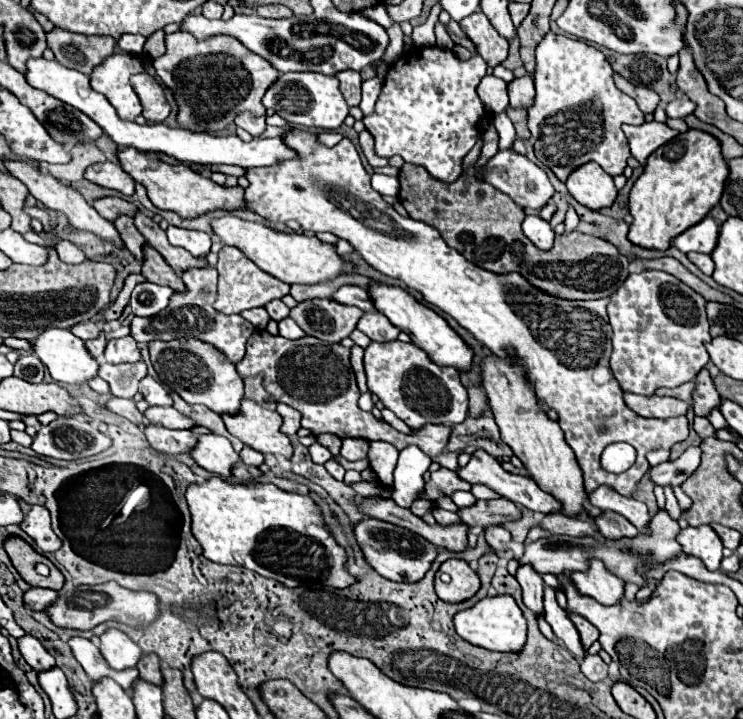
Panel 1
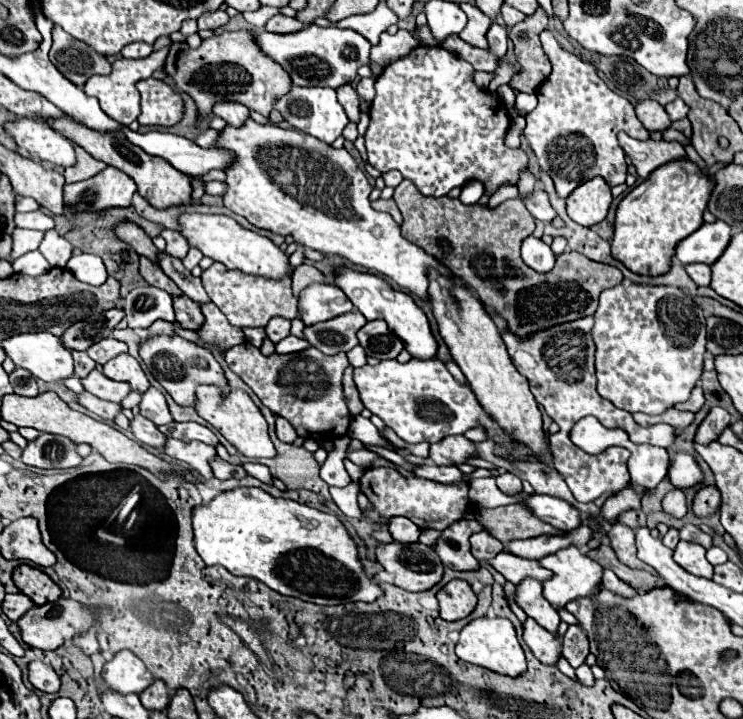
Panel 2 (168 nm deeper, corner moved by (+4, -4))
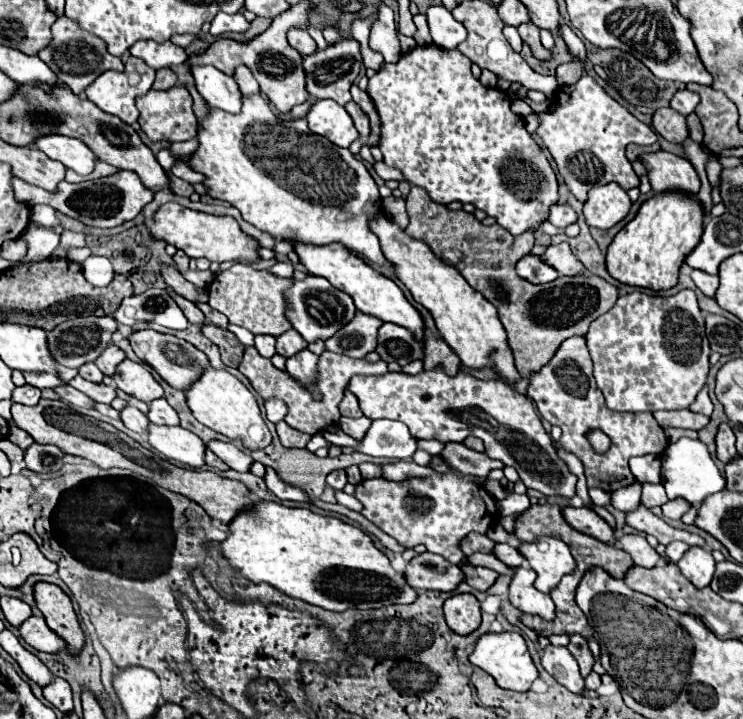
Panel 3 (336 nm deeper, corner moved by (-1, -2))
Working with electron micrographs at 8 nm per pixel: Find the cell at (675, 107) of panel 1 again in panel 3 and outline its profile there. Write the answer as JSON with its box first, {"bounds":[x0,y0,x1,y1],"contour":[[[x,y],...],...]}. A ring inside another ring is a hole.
{"bounds":[670,90,700,116],"contour":[[[678,90],[674,94],[674,98],[670,100],[670,108],[674,108],[676,112],[680,112],[682,116],[688,116],[694,112],[694,108],[698,106],[700,102],[700,96],[690,92],[690,90]]]}

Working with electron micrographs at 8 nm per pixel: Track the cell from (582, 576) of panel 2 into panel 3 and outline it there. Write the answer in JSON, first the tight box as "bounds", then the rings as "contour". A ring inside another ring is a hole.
{"bounds":[520,536,576,594],"contour":[[[544,536],[536,542],[520,544],[520,552],[538,574],[534,584],[536,590],[544,594],[550,594],[564,574],[572,574],[576,570],[576,560],[570,552],[570,546],[558,538]]]}

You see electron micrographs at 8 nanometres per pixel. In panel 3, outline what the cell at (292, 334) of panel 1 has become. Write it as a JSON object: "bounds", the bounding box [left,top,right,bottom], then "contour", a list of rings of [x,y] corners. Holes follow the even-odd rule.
{"bounds":[286,348,318,382],"contour":[[[304,348],[286,360],[286,370],[290,374],[296,374],[296,378],[304,378],[304,382],[308,382],[308,378],[312,378],[312,374],[316,372],[316,362],[318,356]]]}

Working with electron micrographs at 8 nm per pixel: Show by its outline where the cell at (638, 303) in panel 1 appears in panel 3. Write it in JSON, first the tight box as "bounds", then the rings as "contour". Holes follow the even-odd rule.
{"bounds":[586,290,710,412],"contour":[[[640,290],[624,294],[616,304],[590,324],[586,334],[588,350],[594,362],[594,378],[606,404],[616,412],[656,412],[688,408],[708,376],[710,344],[704,332],[704,316],[692,290],[680,290],[674,296],[650,296]]]}

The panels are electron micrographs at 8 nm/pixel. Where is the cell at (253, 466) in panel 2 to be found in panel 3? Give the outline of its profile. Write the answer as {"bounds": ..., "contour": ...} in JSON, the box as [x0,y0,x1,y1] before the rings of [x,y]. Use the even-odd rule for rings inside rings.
{"bounds":[264,468,310,502],"contour":[[[266,468],[264,482],[266,482],[268,490],[272,490],[280,500],[296,500],[296,502],[308,502],[308,500],[310,500],[300,488],[282,482],[282,480],[278,478],[278,474],[276,474],[274,470],[270,470],[270,468]]]}

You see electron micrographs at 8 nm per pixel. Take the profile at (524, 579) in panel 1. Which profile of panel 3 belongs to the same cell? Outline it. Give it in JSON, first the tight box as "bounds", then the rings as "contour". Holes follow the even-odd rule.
{"bounds":[538,644,584,694],"contour":[[[548,644],[544,650],[538,650],[544,670],[568,690],[580,694],[584,688],[584,680],[578,672],[578,664],[566,646]]]}

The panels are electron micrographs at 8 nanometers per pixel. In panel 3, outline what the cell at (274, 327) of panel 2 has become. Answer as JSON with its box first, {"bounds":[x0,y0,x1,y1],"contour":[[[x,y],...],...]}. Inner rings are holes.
{"bounds":[276,328,308,358],"contour":[[[290,328],[288,332],[284,332],[276,338],[276,352],[282,354],[284,358],[288,358],[288,356],[296,354],[296,350],[306,348],[306,344],[308,342],[304,342],[304,338],[294,328]]]}

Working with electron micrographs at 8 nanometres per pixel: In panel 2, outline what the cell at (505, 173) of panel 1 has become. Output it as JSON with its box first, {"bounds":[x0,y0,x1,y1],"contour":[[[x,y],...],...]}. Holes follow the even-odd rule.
{"bounds":[525,190,557,222],"contour":[[[535,190],[527,200],[525,200],[525,206],[527,206],[527,210],[531,212],[531,216],[533,218],[537,218],[537,220],[541,220],[541,222],[551,222],[555,216],[557,216],[557,212],[553,210],[553,206],[551,206],[551,202],[549,202],[549,196],[547,196],[547,192],[543,192],[543,190]]]}

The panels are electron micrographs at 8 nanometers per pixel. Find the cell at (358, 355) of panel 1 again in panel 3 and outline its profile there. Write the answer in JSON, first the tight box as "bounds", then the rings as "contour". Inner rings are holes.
{"bounds":[340,390,362,418],"contour":[[[346,390],[344,400],[340,402],[340,412],[342,412],[342,416],[348,416],[348,418],[360,418],[362,416],[362,410],[358,406],[358,398],[350,390]]]}

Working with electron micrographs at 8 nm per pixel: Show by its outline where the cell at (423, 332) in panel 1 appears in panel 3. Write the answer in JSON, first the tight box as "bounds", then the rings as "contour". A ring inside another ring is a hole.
{"bounds":[296,244,424,344],"contour":[[[296,244],[296,252],[300,262],[306,266],[306,270],[314,276],[324,276],[334,288],[348,292],[356,304],[356,308],[364,314],[376,316],[382,322],[394,322],[398,326],[404,326],[414,334],[414,338],[422,344],[424,342],[424,320],[420,312],[406,300],[404,292],[386,276],[374,272],[360,256],[350,254],[344,246],[340,244],[328,244],[328,246],[312,246],[312,244]]]}

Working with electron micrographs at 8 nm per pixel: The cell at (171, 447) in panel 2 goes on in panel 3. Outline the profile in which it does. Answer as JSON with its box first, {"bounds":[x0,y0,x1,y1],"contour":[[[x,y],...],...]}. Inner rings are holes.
{"bounds":[148,424,206,468],"contour":[[[150,424],[148,442],[164,458],[182,462],[190,468],[202,468],[206,446],[200,436],[182,428],[182,426],[156,426]]]}

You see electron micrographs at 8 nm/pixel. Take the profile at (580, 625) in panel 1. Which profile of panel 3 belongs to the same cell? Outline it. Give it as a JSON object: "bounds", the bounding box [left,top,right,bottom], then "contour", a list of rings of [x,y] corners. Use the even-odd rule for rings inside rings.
{"bounds":[568,634,594,678],"contour":[[[572,634],[570,636],[570,644],[568,650],[572,652],[572,656],[576,658],[578,666],[580,666],[580,674],[586,678],[592,672],[592,664],[594,664],[594,656],[588,648],[588,642],[580,636],[580,634]]]}

